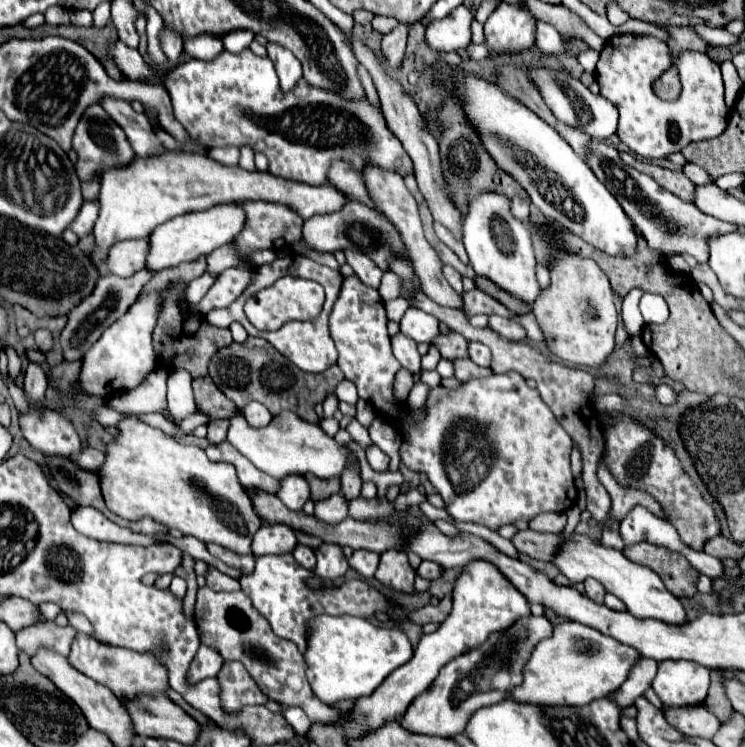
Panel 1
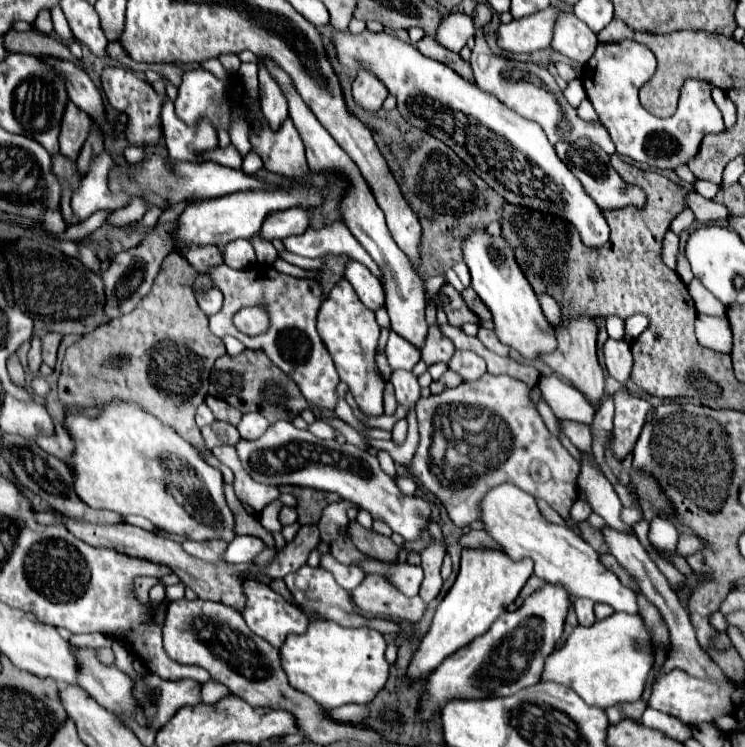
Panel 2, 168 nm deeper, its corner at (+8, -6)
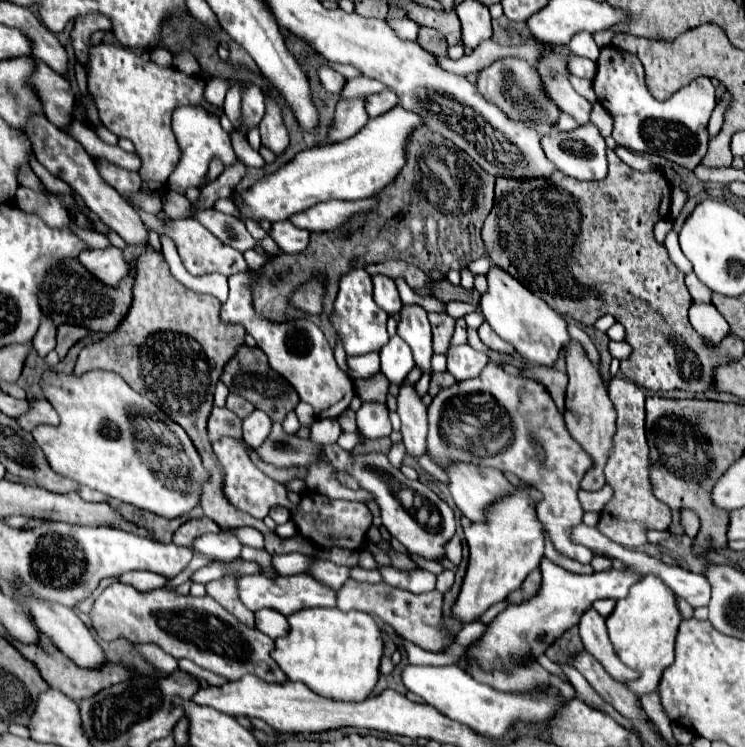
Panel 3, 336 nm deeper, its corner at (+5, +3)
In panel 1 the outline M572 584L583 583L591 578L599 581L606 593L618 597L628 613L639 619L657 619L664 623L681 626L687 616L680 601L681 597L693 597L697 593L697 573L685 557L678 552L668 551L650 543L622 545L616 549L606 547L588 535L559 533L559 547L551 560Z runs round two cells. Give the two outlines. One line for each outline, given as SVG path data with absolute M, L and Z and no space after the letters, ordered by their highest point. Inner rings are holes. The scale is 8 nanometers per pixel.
M559 533L559 547L551 560L560 572L572 584L583 583L591 578L599 581L606 593L618 597L628 610L628 613L639 619L657 619L664 623L681 626L687 622L687 616L680 601L666 589L665 583L648 567L634 563L622 554L620 547L612 549L601 541L596 541L588 535L580 533Z
M645 542L622 545L621 549L628 560L654 571L677 599L693 597L697 593L696 581L699 573L682 554Z

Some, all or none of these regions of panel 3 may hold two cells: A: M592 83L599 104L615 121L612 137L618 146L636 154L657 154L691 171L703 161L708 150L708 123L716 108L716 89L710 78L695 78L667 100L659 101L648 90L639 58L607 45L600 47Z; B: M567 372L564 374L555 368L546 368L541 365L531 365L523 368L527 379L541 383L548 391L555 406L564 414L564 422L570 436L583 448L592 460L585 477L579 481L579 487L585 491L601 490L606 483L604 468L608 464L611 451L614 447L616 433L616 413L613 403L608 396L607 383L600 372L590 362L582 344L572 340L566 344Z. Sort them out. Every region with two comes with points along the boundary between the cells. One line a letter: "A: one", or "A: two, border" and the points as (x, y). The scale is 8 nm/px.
A: one
B: two, border (566, 373), (568, 380), (565, 388), (566, 396), (564, 398), (563, 411)

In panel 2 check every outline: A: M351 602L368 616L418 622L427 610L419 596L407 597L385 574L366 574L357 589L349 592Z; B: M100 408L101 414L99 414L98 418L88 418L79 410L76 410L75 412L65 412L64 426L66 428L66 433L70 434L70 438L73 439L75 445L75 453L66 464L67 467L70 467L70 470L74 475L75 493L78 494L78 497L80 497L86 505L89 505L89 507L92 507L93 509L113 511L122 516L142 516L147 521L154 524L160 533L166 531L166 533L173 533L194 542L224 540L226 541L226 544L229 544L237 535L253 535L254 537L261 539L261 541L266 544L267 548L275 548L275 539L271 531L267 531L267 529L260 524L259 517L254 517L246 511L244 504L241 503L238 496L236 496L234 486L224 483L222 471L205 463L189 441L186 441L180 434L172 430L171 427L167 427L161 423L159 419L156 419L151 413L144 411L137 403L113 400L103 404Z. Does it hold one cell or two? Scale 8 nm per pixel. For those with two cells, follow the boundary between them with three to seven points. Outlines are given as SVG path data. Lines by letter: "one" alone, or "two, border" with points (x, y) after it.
A: one
B: two, border (225, 484), (223, 486), (224, 497), (233, 514), (234, 530), (237, 534)

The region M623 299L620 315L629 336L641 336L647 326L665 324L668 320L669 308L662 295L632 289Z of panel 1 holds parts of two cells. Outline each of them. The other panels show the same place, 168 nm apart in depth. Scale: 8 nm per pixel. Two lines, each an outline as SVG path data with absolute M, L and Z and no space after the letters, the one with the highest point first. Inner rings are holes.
M632 289L623 298L622 303L622 323L626 333L630 336L641 336L643 329L646 329L644 318L641 315L639 309L640 298L643 295L643 291L640 289Z
M643 293L639 309L646 326L665 324L669 317L669 308L662 295Z

